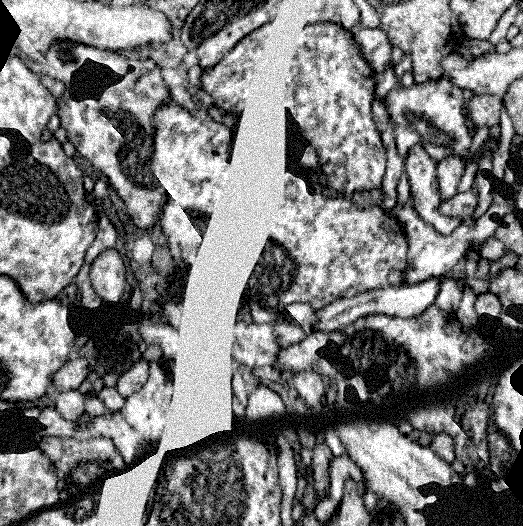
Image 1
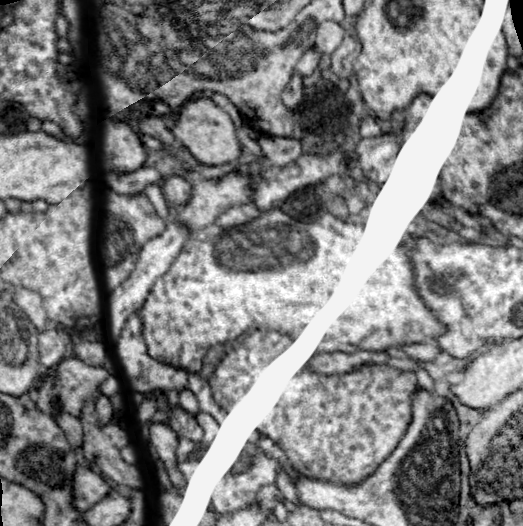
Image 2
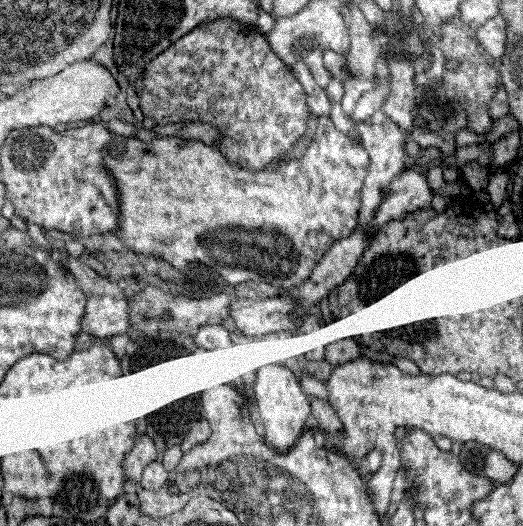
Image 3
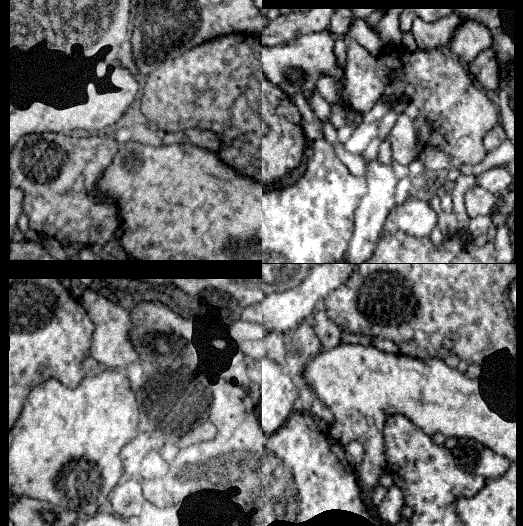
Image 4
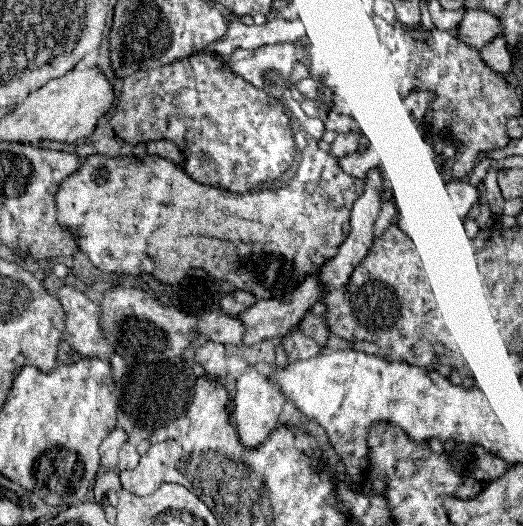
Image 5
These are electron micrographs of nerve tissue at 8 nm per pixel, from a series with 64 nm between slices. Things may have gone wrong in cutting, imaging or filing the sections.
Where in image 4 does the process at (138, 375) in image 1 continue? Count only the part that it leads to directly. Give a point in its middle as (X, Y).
(206, 432)

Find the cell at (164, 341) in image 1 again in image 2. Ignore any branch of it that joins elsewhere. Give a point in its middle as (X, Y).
(280, 151)

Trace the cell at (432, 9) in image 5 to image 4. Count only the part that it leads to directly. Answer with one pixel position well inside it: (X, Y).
(429, 36)

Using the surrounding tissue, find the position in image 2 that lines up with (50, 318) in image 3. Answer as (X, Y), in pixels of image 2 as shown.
(476, 158)

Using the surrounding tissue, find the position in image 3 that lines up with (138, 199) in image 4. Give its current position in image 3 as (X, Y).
(124, 189)

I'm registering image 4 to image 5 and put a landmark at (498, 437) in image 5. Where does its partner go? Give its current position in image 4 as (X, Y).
(502, 432)

